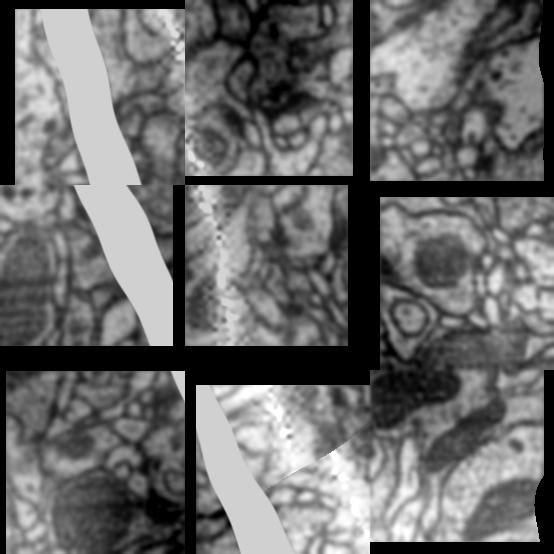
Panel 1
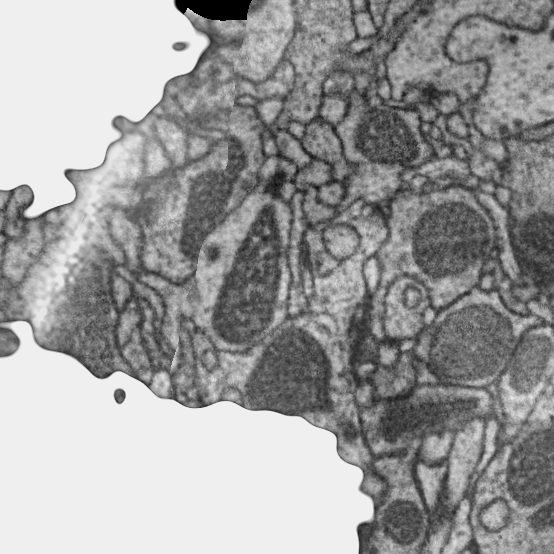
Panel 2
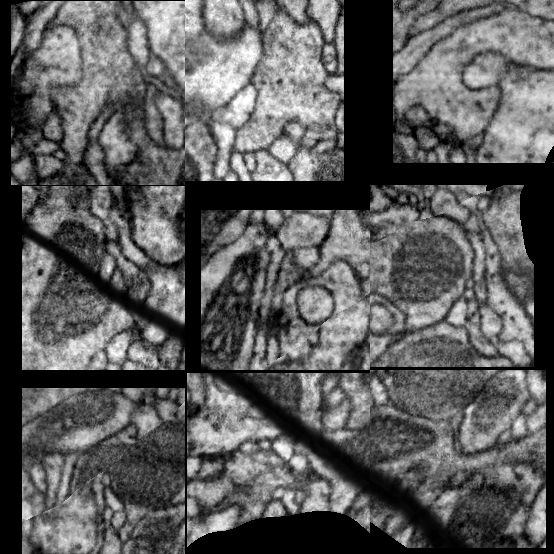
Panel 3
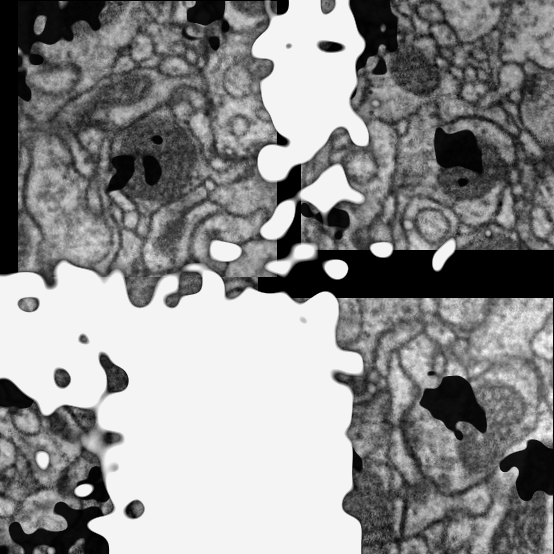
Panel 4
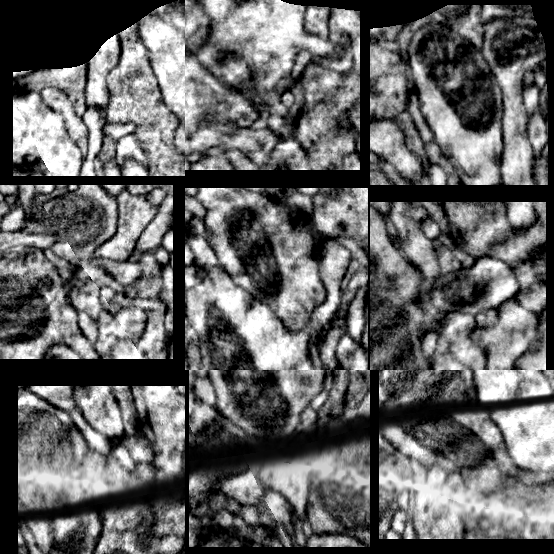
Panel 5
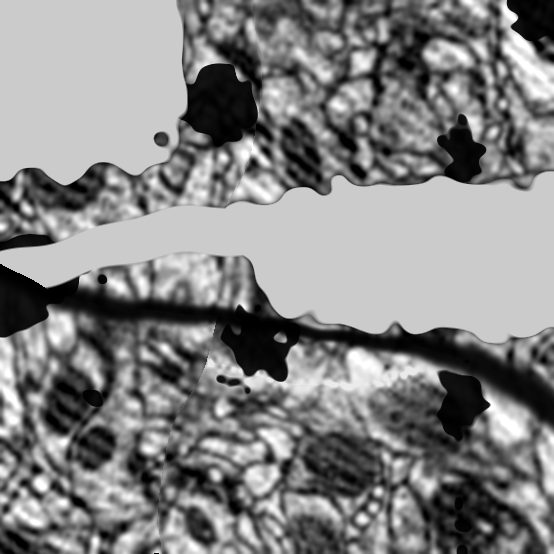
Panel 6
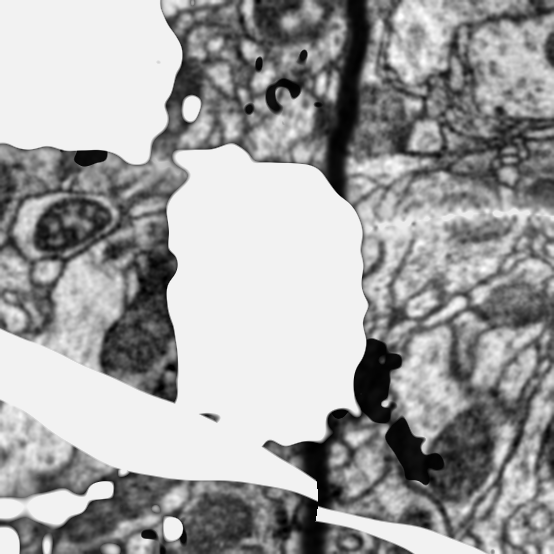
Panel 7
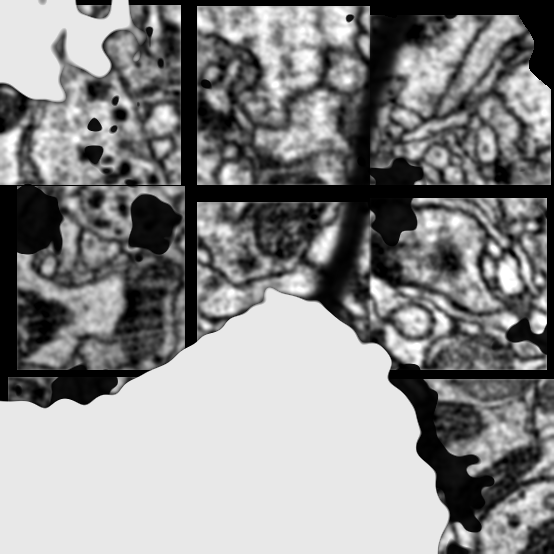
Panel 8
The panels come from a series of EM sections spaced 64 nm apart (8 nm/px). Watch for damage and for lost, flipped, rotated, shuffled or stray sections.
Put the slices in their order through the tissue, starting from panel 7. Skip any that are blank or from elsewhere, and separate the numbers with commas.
7, 6, 5, 2, 3, 4, 1, 8

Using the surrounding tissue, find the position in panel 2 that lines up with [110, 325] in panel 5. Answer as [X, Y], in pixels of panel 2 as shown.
[352, 269]

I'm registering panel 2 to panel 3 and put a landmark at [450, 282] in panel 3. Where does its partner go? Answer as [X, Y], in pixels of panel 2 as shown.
[476, 250]

